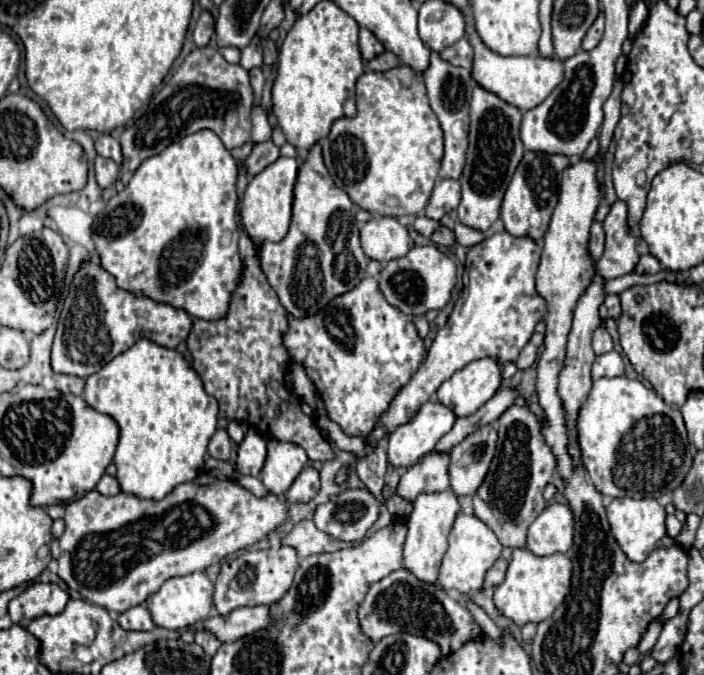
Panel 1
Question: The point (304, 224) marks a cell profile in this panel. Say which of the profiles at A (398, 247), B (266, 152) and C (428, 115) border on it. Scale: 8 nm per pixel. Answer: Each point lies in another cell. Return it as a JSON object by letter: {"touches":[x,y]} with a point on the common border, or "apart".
{"A":{"touches":[360,243]},"B":"apart","C":{"touches":[333,179]}}

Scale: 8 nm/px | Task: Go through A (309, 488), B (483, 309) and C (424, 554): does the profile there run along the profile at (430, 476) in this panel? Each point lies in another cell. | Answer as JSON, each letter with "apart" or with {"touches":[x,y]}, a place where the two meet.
{"A":"apart","B":"apart","C":{"touches":[429,491]}}

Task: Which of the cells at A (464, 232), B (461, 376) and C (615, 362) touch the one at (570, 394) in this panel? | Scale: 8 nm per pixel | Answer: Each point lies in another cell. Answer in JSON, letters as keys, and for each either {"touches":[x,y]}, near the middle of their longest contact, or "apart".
{"A":"apart","B":"apart","C":{"touches":[591,367]}}

